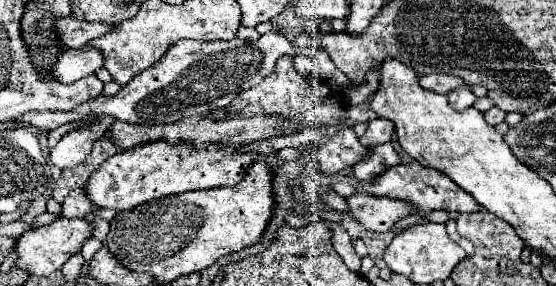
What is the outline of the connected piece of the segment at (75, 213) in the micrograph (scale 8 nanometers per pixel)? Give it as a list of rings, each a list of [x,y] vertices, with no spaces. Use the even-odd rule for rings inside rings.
[[[74,189],[62,203],[62,215],[64,217],[86,217],[92,211],[90,199],[82,195],[82,189]]]

